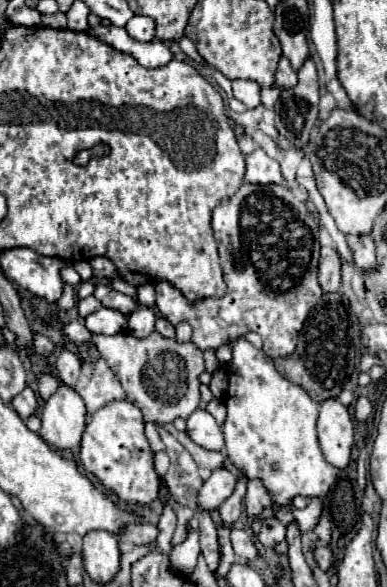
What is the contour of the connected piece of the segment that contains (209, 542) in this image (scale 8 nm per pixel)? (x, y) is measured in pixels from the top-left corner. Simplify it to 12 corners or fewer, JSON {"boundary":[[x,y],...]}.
{"boundary":[[209,512],[199,514],[201,554],[209,570],[219,564],[217,528]]}

